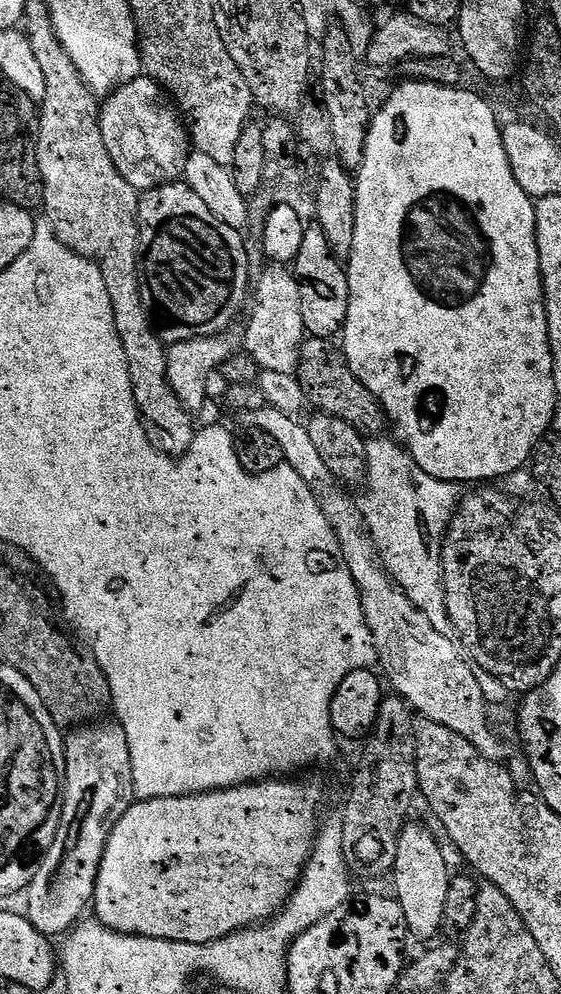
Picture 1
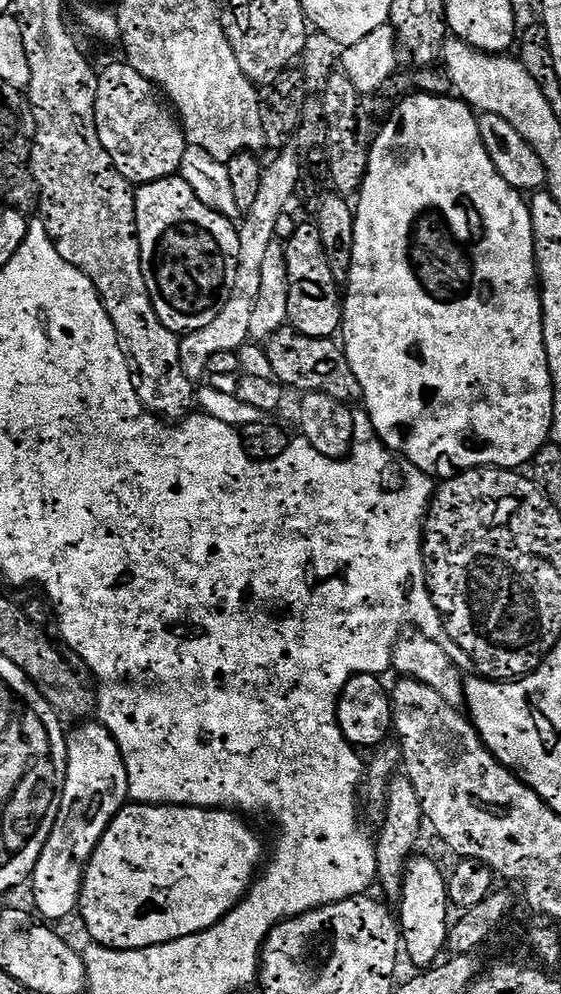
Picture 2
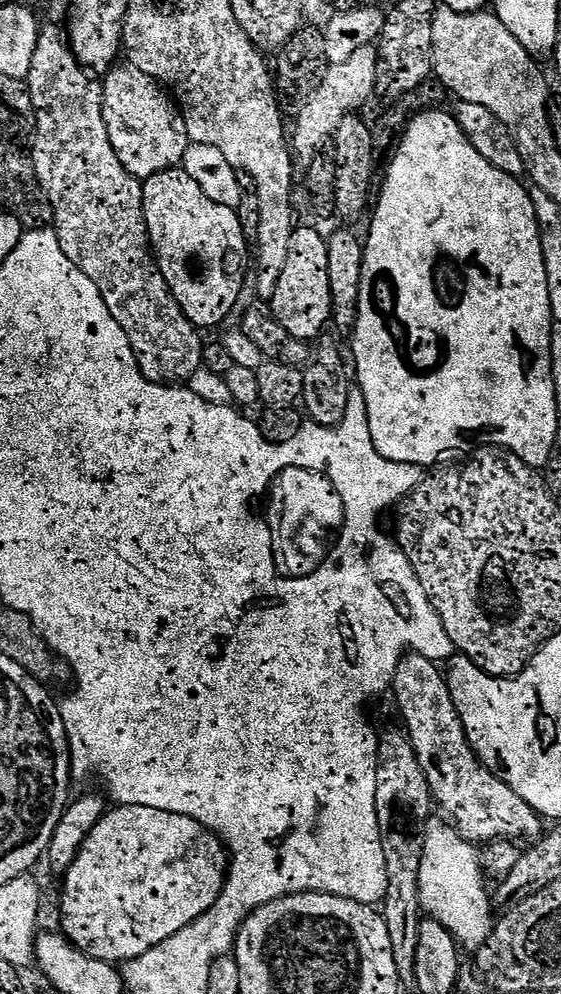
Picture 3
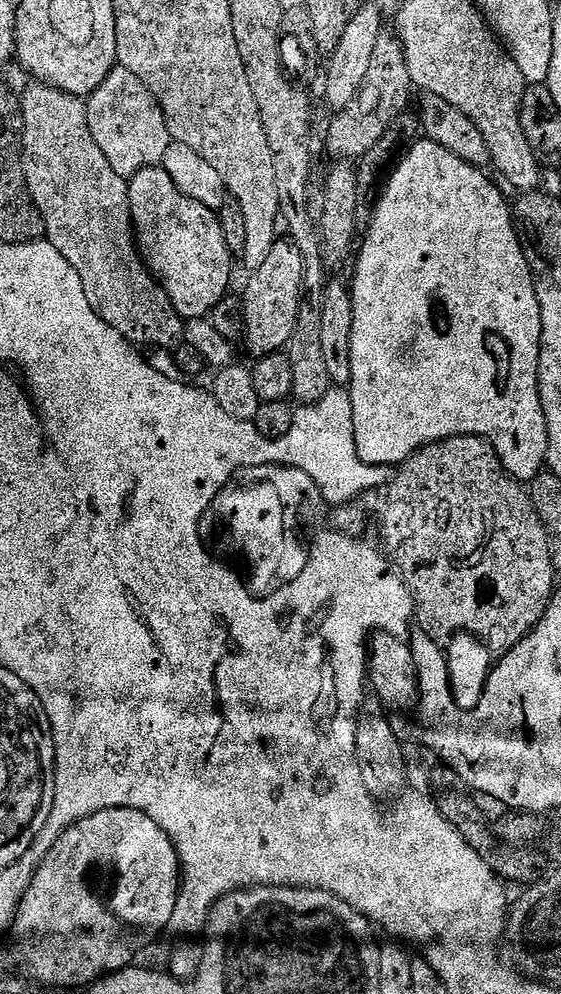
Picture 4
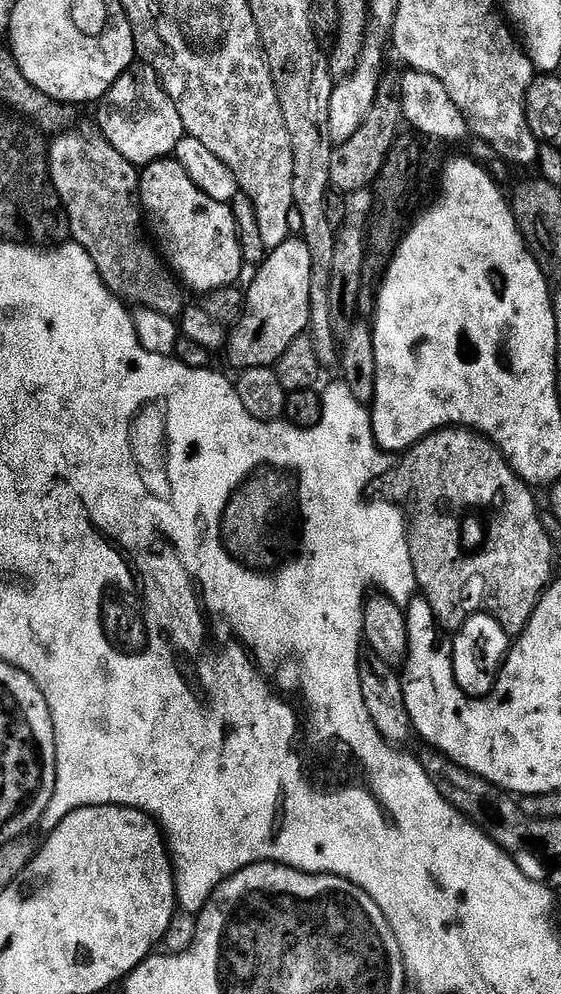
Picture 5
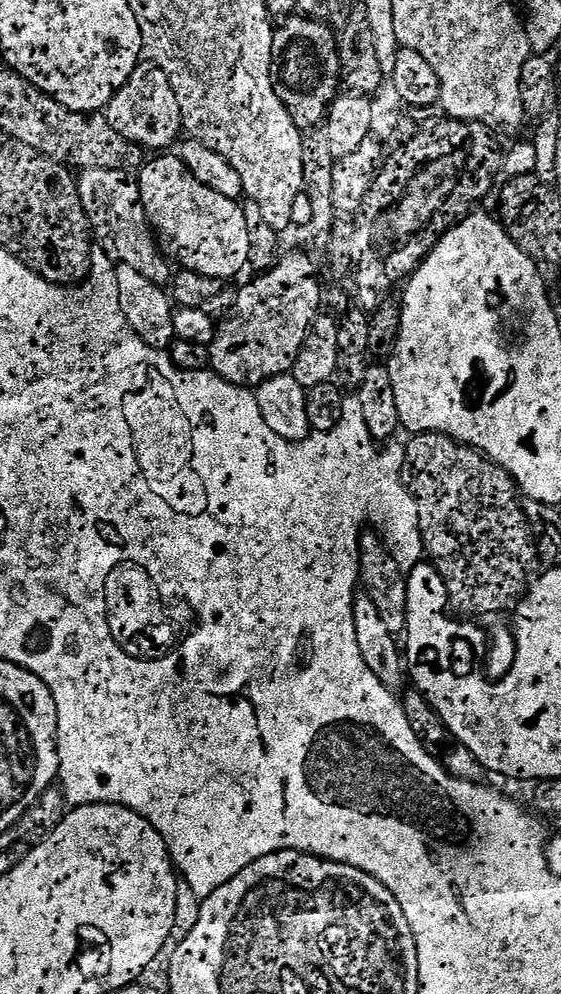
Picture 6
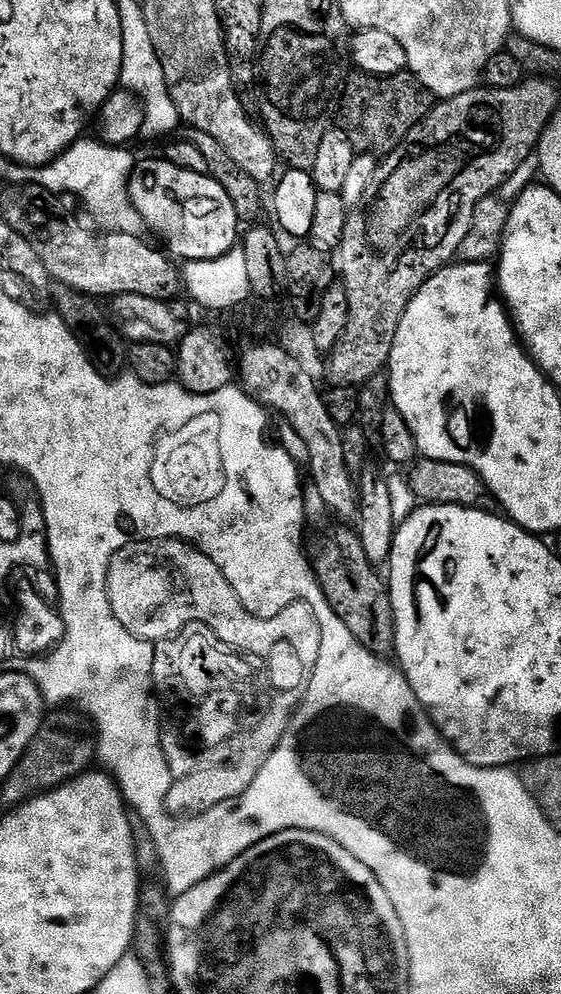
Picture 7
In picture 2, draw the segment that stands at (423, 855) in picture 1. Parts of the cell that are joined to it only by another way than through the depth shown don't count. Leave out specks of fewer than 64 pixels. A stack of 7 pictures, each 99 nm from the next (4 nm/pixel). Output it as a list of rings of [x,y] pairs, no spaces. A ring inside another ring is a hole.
[[[419,856],[408,862],[404,888],[398,901],[398,927],[402,937],[402,948],[405,953],[408,951],[409,962],[416,970],[427,970],[445,955],[448,948],[450,903],[445,873],[440,873],[440,868],[434,861]]]

